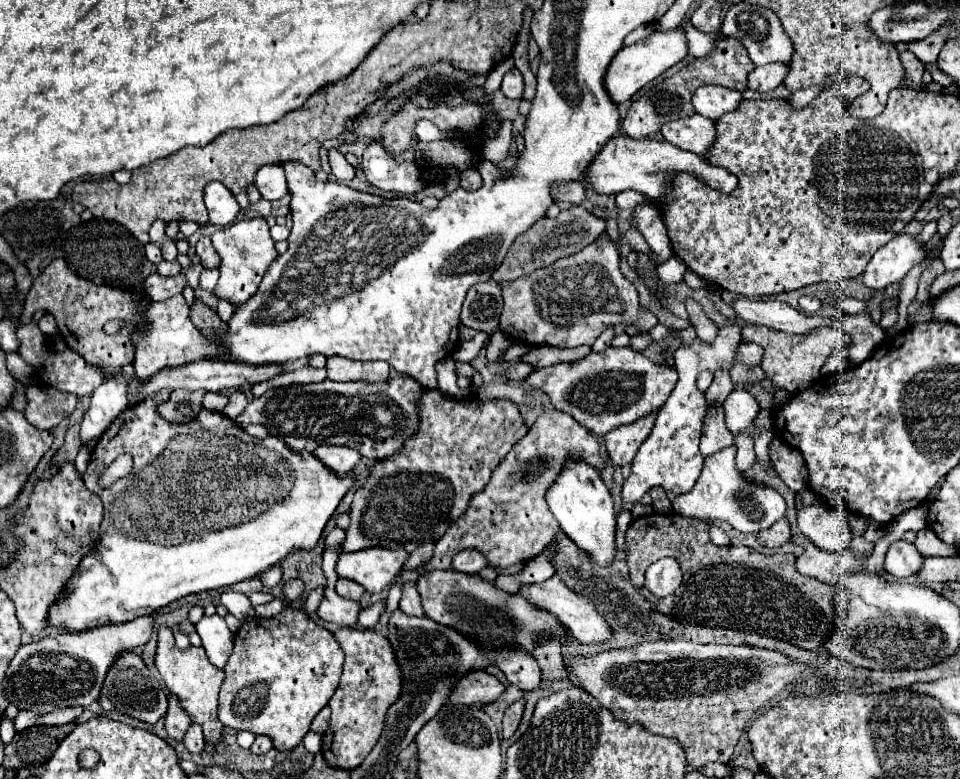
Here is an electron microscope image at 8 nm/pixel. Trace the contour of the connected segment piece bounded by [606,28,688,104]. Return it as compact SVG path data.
M670 30L670 32L652 32L646 40L636 42L632 46L622 48L616 58L608 64L608 74L606 74L606 90L612 98L614 104L622 104L630 100L640 88L644 88L650 80L666 72L670 66L680 62L682 58L688 56L688 46L686 46L686 36L682 30Z

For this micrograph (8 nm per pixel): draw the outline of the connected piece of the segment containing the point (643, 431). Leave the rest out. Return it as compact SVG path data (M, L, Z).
M648 414L648 418L640 418L640 422L632 426L618 426L616 430L610 430L604 436L610 460L618 466L630 464L636 456L636 450L640 448L640 442L644 442L644 438L648 438L648 432L652 432L654 422L656 414Z

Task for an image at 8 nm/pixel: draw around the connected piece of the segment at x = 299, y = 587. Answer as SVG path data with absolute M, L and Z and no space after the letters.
M290 580L286 586L284 586L284 594L290 598L290 600L296 600L302 596L302 590L304 590L304 584L300 580Z

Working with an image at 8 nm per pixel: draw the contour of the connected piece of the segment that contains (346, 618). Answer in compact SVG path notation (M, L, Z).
M328 582L324 588L324 598L316 612L326 622L336 622L340 626L354 626L360 610L362 610L362 606L358 602L338 596L334 590L334 582Z

